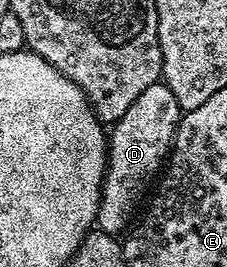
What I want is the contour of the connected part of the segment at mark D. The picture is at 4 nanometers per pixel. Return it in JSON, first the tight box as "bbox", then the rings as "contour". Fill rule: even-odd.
{"bbox":[98,81,180,236],"contour":[[[157,81],[145,88],[145,92],[141,92],[141,96],[137,96],[137,100],[129,104],[125,116],[121,116],[110,127],[107,139],[107,171],[103,177],[103,191],[99,197],[98,229],[119,236],[132,225],[153,183],[164,169],[171,148],[175,144],[180,117],[177,96],[173,96],[166,84]]]}

